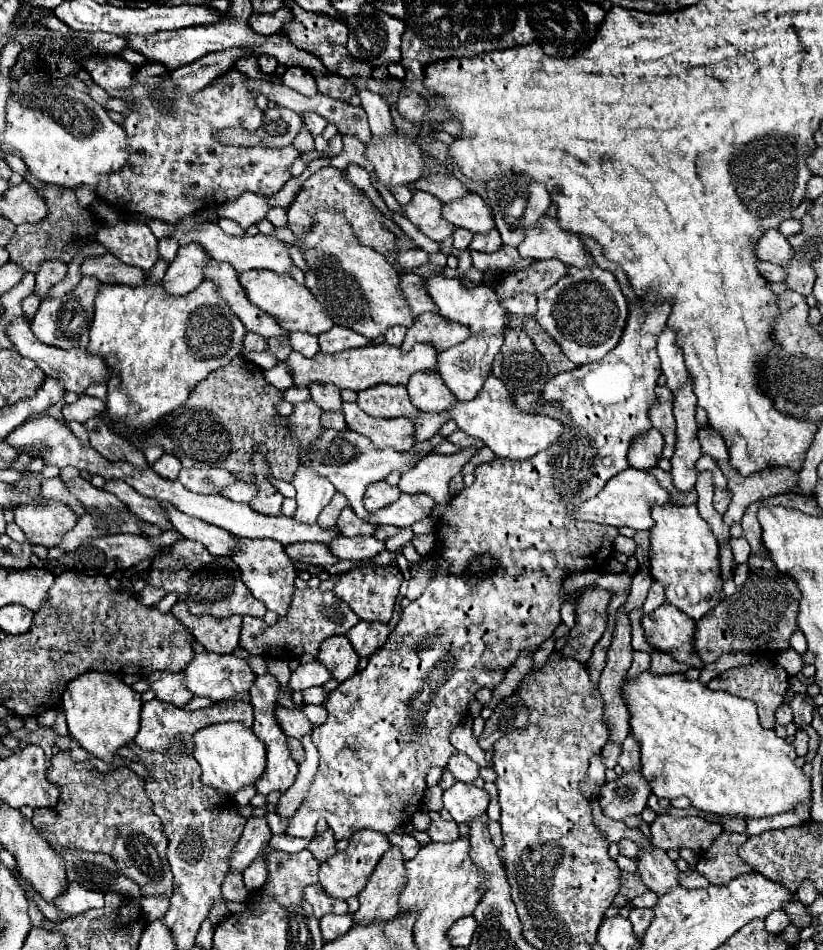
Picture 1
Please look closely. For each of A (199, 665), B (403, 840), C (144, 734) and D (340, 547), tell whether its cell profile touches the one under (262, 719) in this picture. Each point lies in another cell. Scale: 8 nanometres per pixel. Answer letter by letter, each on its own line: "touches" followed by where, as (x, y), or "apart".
A: touches (253, 684)
B: apart
C: touches (252, 713)
D: apart

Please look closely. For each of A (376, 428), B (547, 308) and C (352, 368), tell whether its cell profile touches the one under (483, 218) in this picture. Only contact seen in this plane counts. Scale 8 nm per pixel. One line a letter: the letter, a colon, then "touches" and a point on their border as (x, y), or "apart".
A: apart
B: apart
C: apart

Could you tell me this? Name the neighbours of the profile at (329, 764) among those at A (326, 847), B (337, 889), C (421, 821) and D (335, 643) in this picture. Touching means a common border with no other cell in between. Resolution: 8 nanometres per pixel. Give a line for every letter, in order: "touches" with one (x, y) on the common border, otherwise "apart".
A: touches (333, 833)
B: touches (371, 829)
C: touches (414, 812)
D: touches (349, 678)

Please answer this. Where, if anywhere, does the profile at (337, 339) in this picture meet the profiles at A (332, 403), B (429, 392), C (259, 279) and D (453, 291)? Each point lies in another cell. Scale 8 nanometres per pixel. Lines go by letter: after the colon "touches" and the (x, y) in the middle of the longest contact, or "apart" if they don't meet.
A: apart
B: apart
C: touches (326, 331)
D: apart

